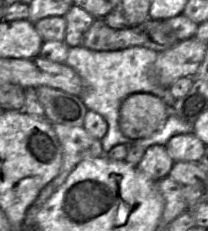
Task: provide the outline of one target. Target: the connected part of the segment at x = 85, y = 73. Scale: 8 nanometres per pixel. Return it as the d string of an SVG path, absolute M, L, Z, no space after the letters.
M83 46L69 47L64 63L73 68L80 76L83 90L79 96L88 110L95 111L107 122L107 133L102 137L101 144L104 154L117 144L132 145L136 139L123 134L119 126L119 111L123 100L136 92L150 93L163 99L172 106L169 87L162 86L155 77L155 61L158 52L133 46L120 50L96 51Z

